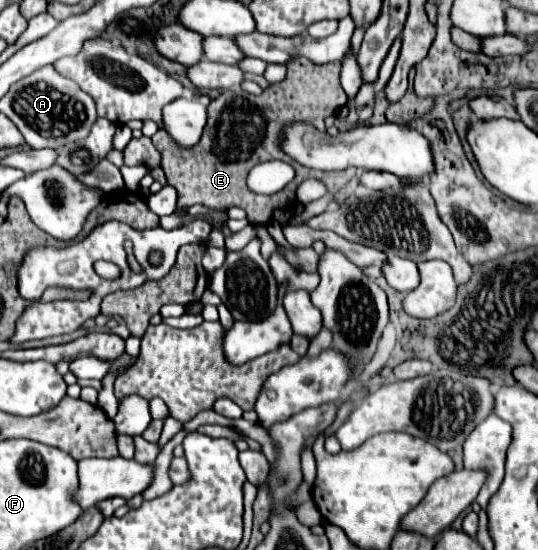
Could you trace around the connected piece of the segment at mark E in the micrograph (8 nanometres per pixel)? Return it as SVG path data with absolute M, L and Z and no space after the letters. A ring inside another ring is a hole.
M299 56L287 62L289 72L285 82L265 88L261 96L247 94L241 88L231 88L221 92L215 100L211 100L207 108L207 126L203 132L203 140L197 144L197 148L179 150L175 148L175 144L171 144L171 138L167 138L165 132L157 130L157 134L151 140L153 146L161 152L161 168L167 176L167 182L177 190L177 214L183 216L185 210L193 204L205 204L209 208L219 208L219 210L231 206L243 208L243 198L251 198L247 200L247 208L245 208L247 220L251 224L267 224L273 218L275 208L291 208L295 204L295 188L311 174L313 178L323 180L331 194L343 188L355 176L355 168L337 170L337 172L319 172L319 170L303 168L301 164L295 164L295 160L279 152L283 124L303 120L303 122L313 122L317 130L325 130L325 118L335 114L335 110L339 110L347 102L347 94L343 92L339 82L341 64L343 60L315 64ZM267 160L283 160L295 168L295 178L291 186L285 186L281 192L273 196L255 194L245 184L249 170L255 164Z

